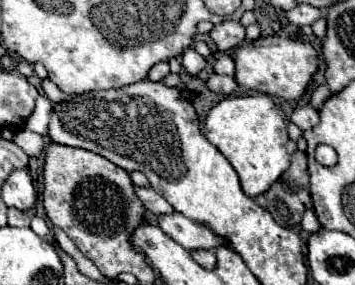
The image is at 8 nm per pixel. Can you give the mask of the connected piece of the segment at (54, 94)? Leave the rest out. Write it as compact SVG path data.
M43 79L43 91L45 91L45 95L47 95L53 103L59 103L59 101L65 99L65 93L59 91L57 85L55 85L51 79Z

